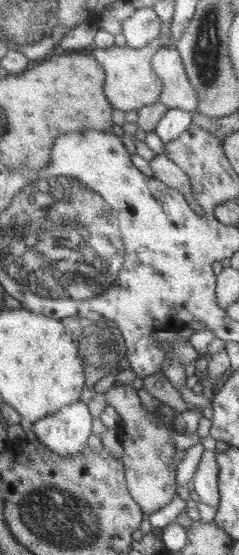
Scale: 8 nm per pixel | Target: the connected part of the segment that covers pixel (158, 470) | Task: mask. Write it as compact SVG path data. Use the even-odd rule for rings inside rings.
M115 382L104 392L104 395L107 404L112 406L120 416L119 443L124 446L122 462L129 495L144 514L151 515L171 503L177 494L178 485L175 460L173 460L176 448L169 428L163 423L159 414L155 415L143 407L137 391L138 389L132 384L124 385Z

